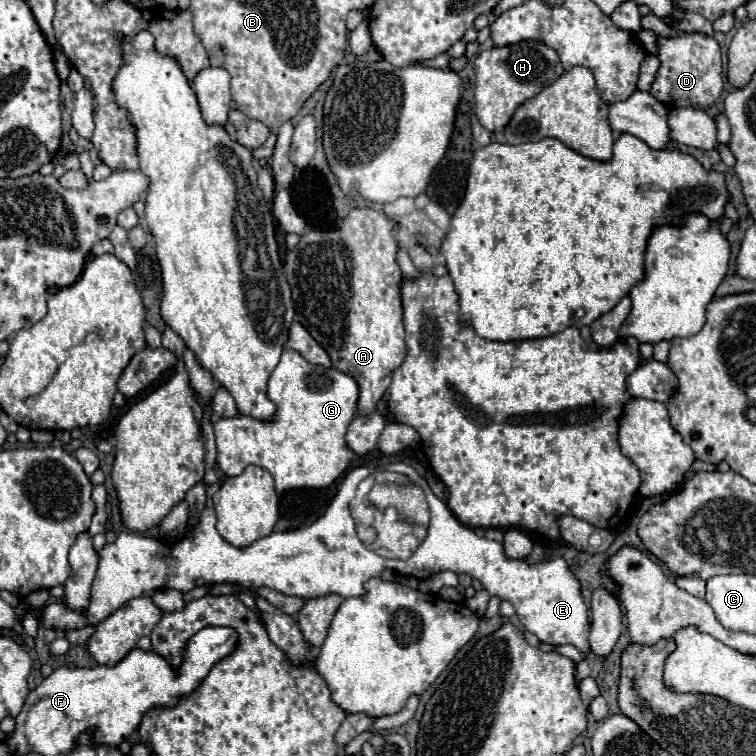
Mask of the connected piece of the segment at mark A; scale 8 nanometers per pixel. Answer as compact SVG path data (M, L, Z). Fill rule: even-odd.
M356 208L340 224L340 230L310 230L286 254L286 278L292 288L296 320L312 334L312 338L328 352L332 366L358 382L358 416L376 410L380 398L390 386L394 370L406 356L400 282L402 272L396 264L398 242L394 238L394 222L376 210Z

